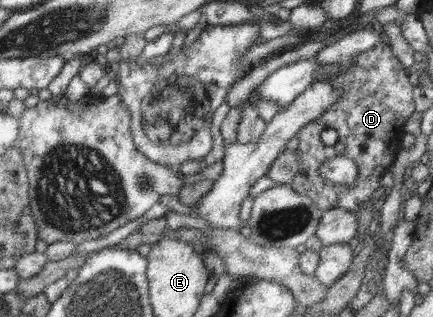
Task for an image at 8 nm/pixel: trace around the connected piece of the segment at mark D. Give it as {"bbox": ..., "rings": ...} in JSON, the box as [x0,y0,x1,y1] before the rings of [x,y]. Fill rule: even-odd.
{"bbox":[291,40,414,214],"rings":[[[383,40],[372,49],[356,54],[349,59],[348,70],[330,74],[328,83],[341,91],[339,100],[327,107],[318,119],[304,126],[298,133],[300,139],[301,166],[291,186],[300,195],[309,197],[320,209],[342,208],[358,214],[361,206],[371,199],[374,191],[381,186],[381,177],[394,163],[401,150],[406,120],[414,113],[413,87],[409,81],[409,70],[405,69],[394,55],[392,48]],[[324,129],[334,129],[338,139],[334,146],[326,146],[320,140]],[[346,156],[358,166],[358,177],[352,185],[326,183],[318,168],[326,159]]]}

